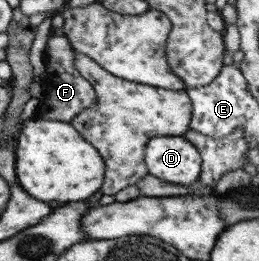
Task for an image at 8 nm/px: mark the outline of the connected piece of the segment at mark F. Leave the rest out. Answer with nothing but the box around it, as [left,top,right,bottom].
[33,36,97,123]

